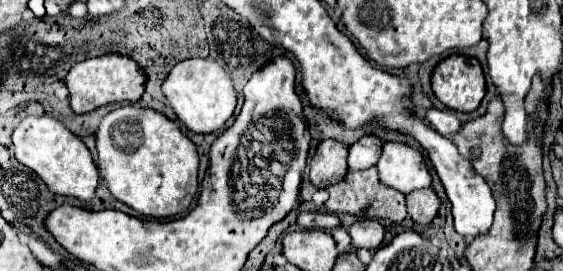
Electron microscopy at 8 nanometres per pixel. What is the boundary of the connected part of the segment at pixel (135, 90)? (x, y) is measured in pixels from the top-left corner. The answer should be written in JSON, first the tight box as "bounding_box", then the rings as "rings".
{"bounding_box":[66,53,146,113],"rings":[[[108,53],[102,57],[92,57],[76,63],[66,75],[66,87],[70,91],[70,105],[74,113],[90,113],[96,107],[118,103],[118,101],[138,101],[144,93],[146,77],[136,61],[120,53]]]}

